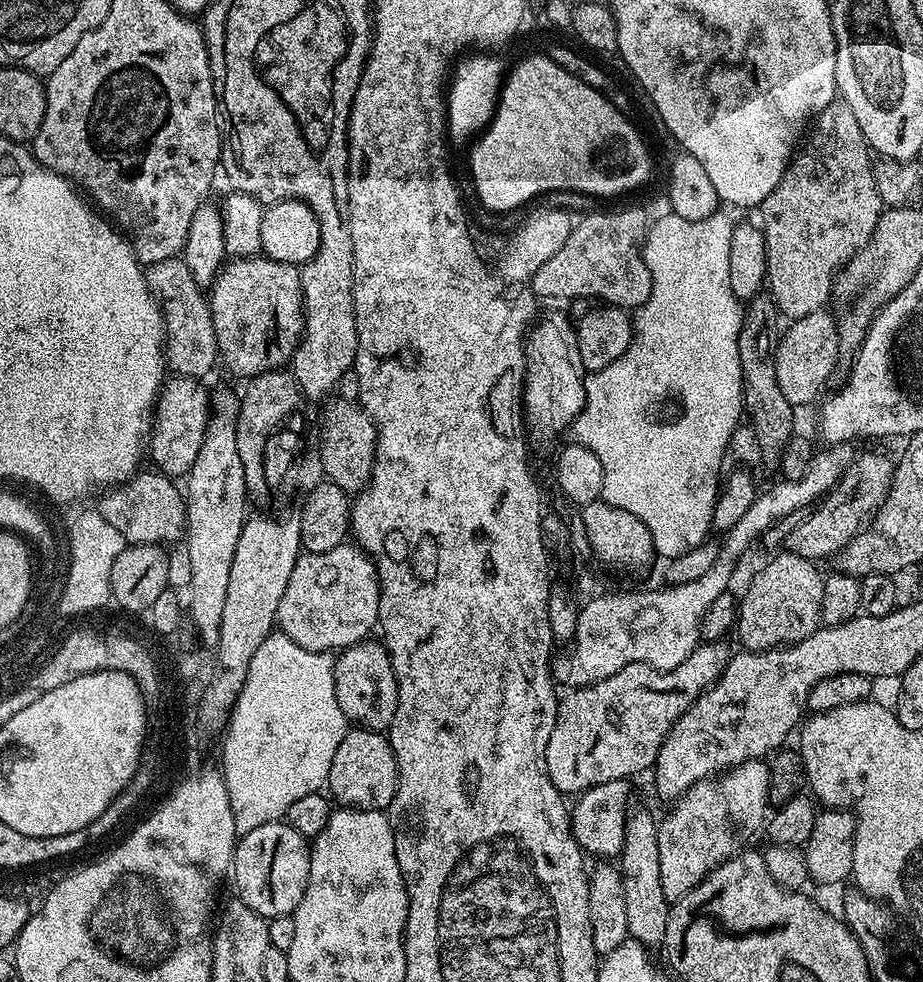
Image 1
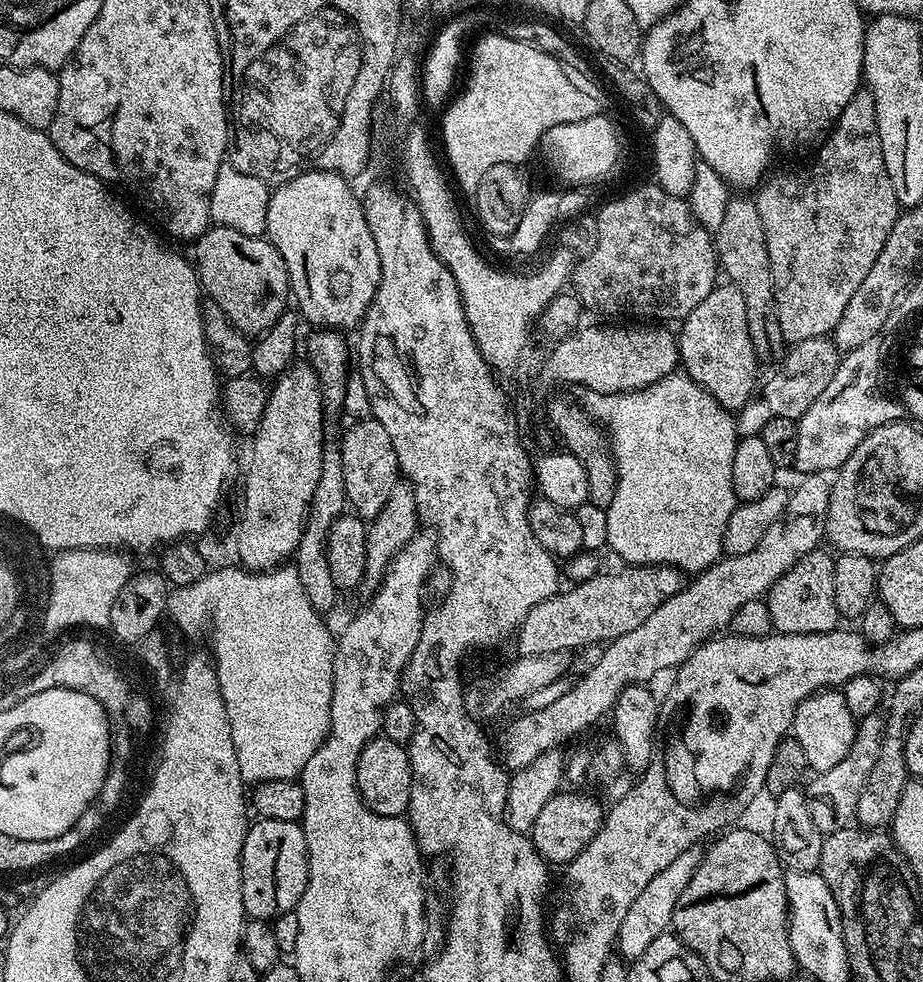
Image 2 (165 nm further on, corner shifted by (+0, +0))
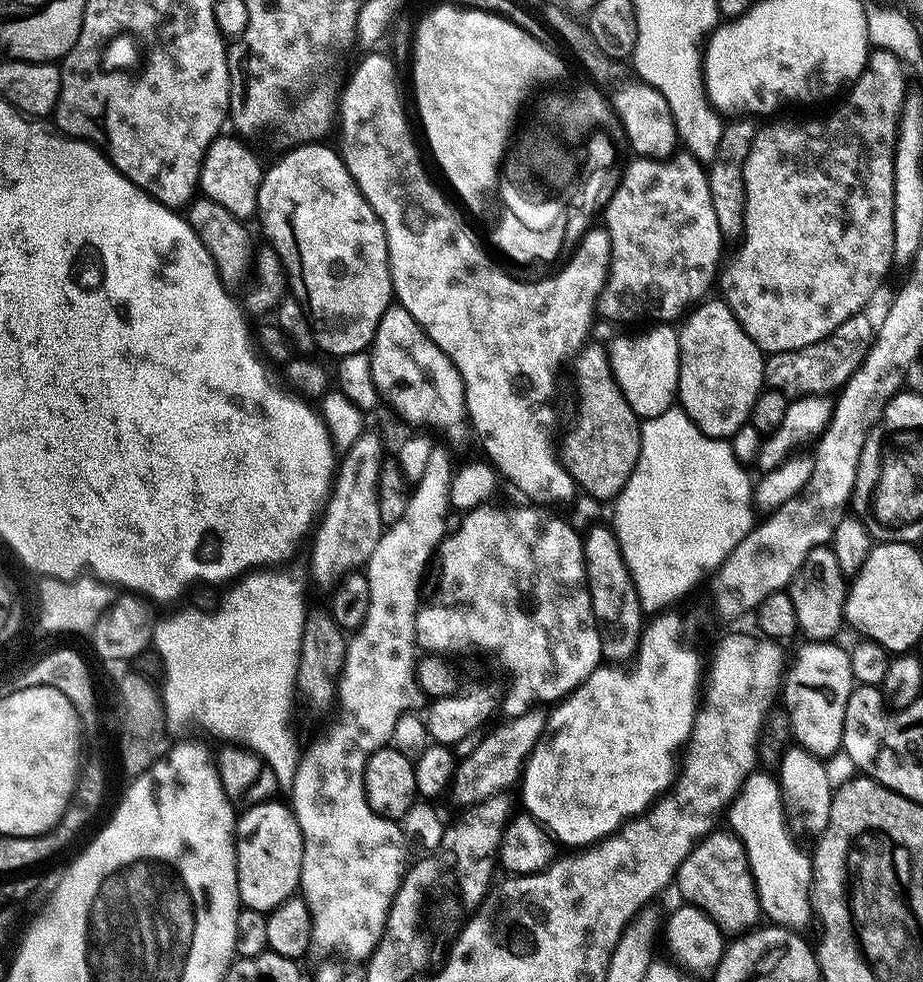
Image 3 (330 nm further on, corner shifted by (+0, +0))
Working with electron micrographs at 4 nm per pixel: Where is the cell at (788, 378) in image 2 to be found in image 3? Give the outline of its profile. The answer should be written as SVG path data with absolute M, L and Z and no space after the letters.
M864 314L851 316L826 338L810 346L789 352L771 353L764 362L764 383L771 391L781 392L789 398L828 396L848 383L848 379L859 370L873 343L874 324Z

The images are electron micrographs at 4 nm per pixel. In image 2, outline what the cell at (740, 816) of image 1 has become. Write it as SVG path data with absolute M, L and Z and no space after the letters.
M699 847L678 854L678 858L674 858L674 862L666 866L666 870L654 874L654 878L650 878L650 883L646 885L646 890L642 890L638 898L634 898L634 906L630 906L626 918L622 918L622 926L616 935L616 948L625 961L633 962L646 954L650 942L672 928L672 915L678 906L678 898L682 890L686 890L690 878L694 878L694 870L698 870L701 855Z

